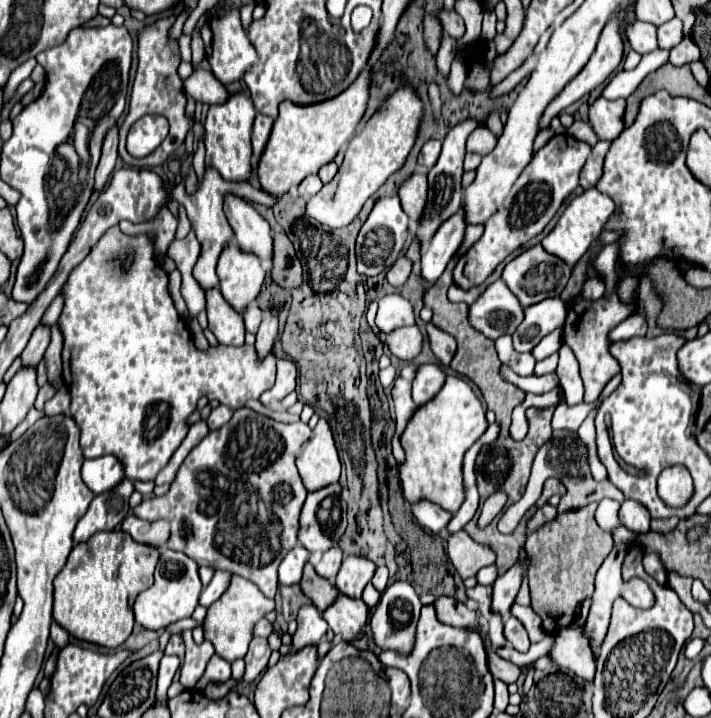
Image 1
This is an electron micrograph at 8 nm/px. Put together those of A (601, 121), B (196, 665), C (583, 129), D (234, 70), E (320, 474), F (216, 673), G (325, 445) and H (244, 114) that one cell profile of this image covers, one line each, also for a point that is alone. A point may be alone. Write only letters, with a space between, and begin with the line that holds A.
A
B
C
D
E G
F
H

